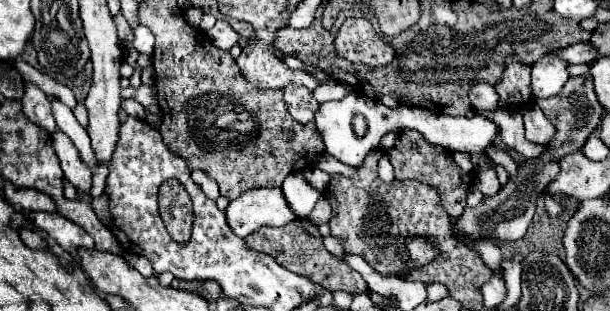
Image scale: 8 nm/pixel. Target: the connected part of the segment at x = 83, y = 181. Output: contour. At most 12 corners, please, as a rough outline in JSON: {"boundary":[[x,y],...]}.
{"boundary":[[53,132],[53,148],[67,180],[83,194],[93,172],[67,134]]}

